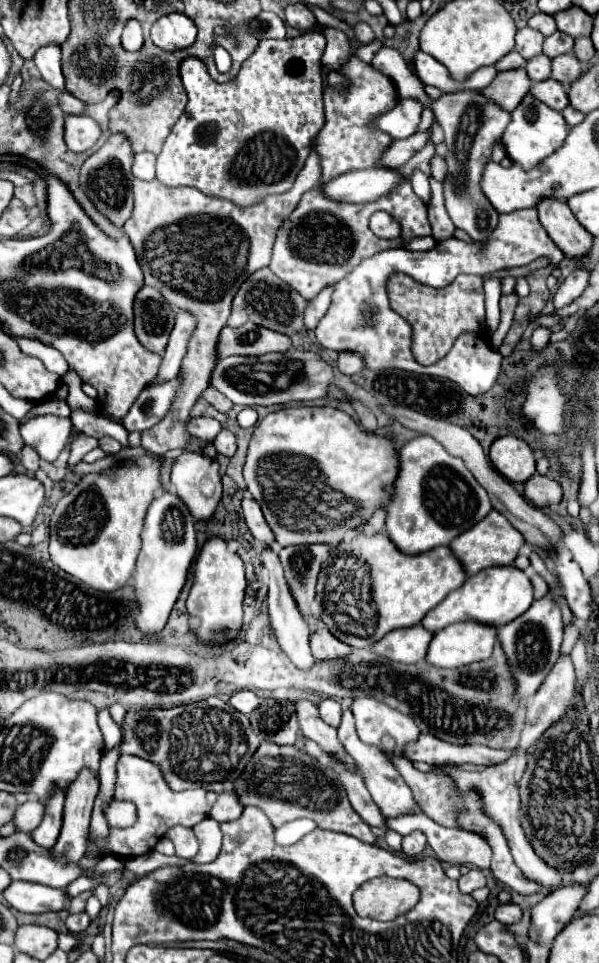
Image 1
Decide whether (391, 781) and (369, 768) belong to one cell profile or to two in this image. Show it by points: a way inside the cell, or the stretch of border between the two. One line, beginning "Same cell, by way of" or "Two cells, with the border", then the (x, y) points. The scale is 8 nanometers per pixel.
Same cell, by way of (376, 777)

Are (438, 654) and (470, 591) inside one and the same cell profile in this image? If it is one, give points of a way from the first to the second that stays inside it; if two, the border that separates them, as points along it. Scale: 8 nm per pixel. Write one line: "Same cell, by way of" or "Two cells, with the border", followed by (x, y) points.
Two cells, with the border (434, 633), (446, 628), (449, 624), (466, 621), (475, 621), (498, 627)

